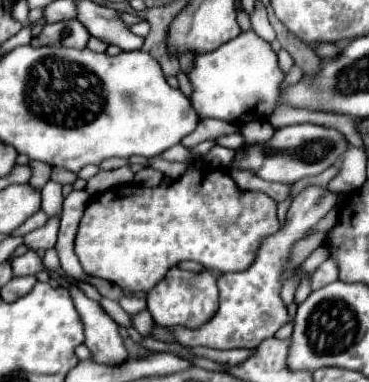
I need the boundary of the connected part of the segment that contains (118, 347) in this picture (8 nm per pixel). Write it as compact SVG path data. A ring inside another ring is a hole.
M62 278L68 282L68 292L72 296L74 308L78 310L84 324L84 344L90 348L94 360L102 364L120 364L128 358L128 352L118 334L118 324L106 314L106 310L90 300L70 278Z

